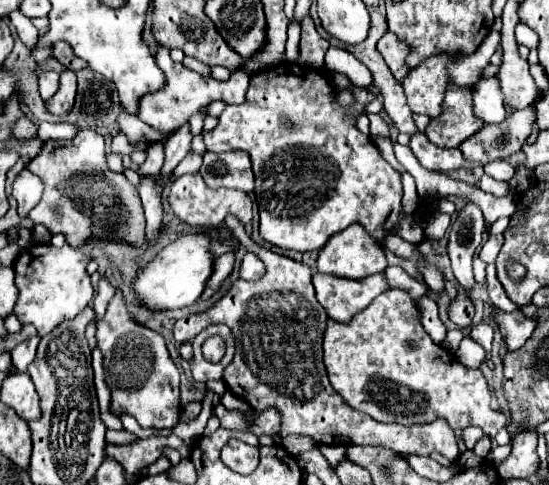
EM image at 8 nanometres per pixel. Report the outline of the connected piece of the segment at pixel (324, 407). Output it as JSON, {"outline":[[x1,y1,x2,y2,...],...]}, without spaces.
{"outline":[[251,238,239,240,239,242,243,242,253,254,257,254,265,262,267,272,265,272,263,280,238,279,231,286,231,290,227,292,227,296,223,296,213,308,209,308,203,314,189,314,189,316,183,316,181,320,177,320,175,330,173,330,175,344,181,346,183,342,191,342,209,324,227,324,235,336,235,356,229,362,229,366,225,368,223,380,225,380,227,388,235,396,245,398,253,410,279,408,279,412,283,414,283,426,279,430,281,436,303,434,303,436,311,436,319,444,343,444,343,446,369,444,369,446,391,448,401,454,419,454,419,456,429,456,431,452,439,452,453,464,459,458,459,450,457,450,455,434,445,424,445,420,435,420,425,426,409,426,409,428,401,426,401,424,383,424,383,422,375,422,371,416,367,416,363,412,353,410,349,404,343,402,341,396,335,394,335,390,329,384,325,366,323,366,323,348,321,348,327,314,315,298,315,290,311,284,311,268,303,262,295,262,287,256,263,250]]}

